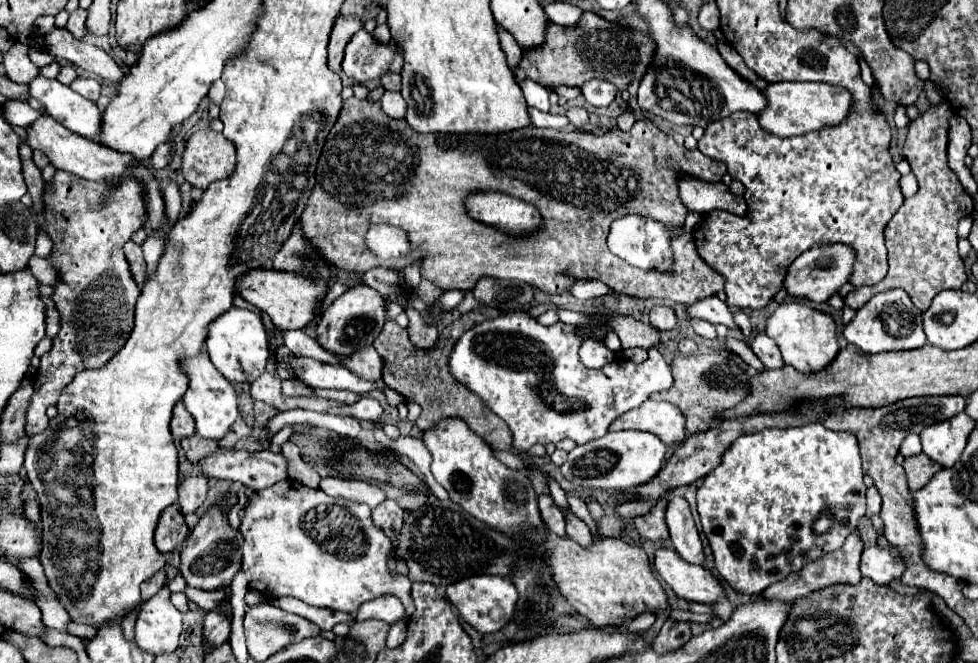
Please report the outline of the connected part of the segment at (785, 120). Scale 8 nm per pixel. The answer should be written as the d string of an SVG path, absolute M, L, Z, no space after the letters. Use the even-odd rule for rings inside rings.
M777 82L761 92L765 92L767 106L765 112L757 114L759 124L763 130L781 138L801 136L829 124L839 124L849 114L851 106L851 94L845 88L825 82Z

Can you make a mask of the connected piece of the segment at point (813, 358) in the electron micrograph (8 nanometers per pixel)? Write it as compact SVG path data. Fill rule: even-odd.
M787 302L781 304L775 314L767 320L767 336L777 342L783 354L783 362L809 374L809 372L819 372L827 364L833 362L833 358L839 352L839 342L837 342L837 330L835 322L829 314L819 312L809 308L803 302Z

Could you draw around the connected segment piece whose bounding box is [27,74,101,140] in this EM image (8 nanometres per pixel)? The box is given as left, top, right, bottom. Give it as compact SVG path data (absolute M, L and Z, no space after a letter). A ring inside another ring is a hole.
M37 74L27 86L29 96L37 98L47 114L59 124L89 140L97 138L97 132L101 130L101 112L95 102L79 96L59 80L49 80L41 74Z

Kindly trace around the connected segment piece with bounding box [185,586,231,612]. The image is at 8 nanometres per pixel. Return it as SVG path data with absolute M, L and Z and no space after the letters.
M185 586L185 596L187 596L191 602L195 602L201 610L209 612L209 610L217 608L217 604L221 604L221 600L225 600L225 596L231 596L231 590L229 590L229 592L221 592L221 590L207 592L207 590L197 590L197 588Z

